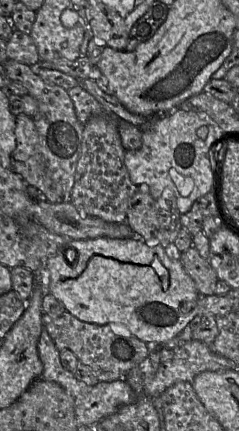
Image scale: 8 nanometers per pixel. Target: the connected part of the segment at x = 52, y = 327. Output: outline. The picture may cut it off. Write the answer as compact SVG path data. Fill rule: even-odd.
M68 311L62 315L51 318L44 313L44 328L53 340L56 348L61 351L62 349L71 350L75 356L89 366L99 381L110 382L119 379L124 379L125 375L133 368L140 365L149 356L149 345L156 343L145 343L130 333L123 326L111 325L98 325L79 320Z

